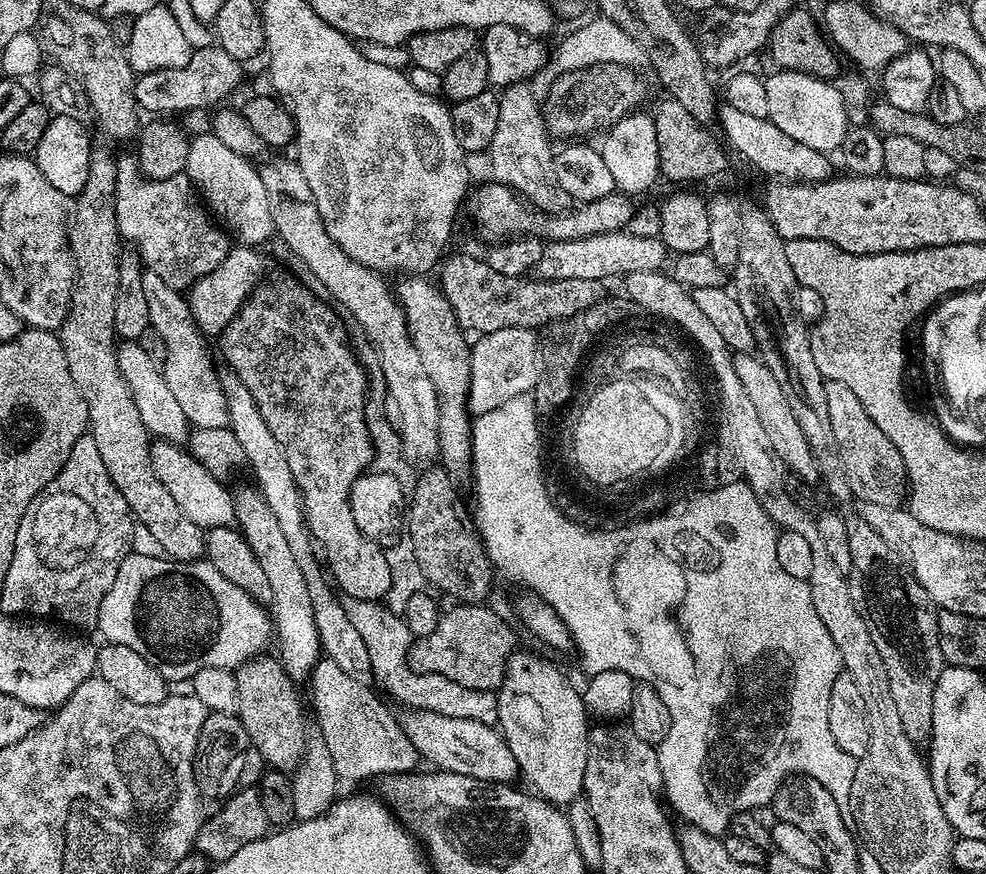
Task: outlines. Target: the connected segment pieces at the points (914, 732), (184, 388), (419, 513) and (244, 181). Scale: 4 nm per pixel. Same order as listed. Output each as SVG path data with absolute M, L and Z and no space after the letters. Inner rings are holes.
M853 515L853 520L847 521L848 537L850 538L850 568L847 569L848 585L850 586L850 598L854 598L854 606L858 606L858 614L862 614L862 622L868 624L870 630L870 638L874 638L874 647L878 650L878 655L882 658L882 666L886 666L886 678L890 678L890 694L894 698L894 707L898 710L900 721L902 721L902 730L906 730L906 738L910 738L913 744L924 746L931 741L932 723L934 722L934 690L938 686L938 678L945 670L944 655L942 654L942 646L938 638L938 615L937 609L934 607L932 600L926 594L926 590L922 590L922 586L912 577L912 571L908 569L903 558L894 550L890 550L890 546L886 546L886 541L876 533L870 526L870 522L863 520L860 515Z
M147 270L142 271L142 292L150 306L150 327L158 330L166 346L162 371L174 398L182 405L182 414L186 414L193 429L225 427L229 421L221 377L212 369L212 360L204 345L206 337L194 322L185 293L174 286L166 286L158 274Z
M442 466L425 467L417 475L406 508L406 538L412 544L414 558L418 558L418 566L422 566L425 581L437 593L445 592L452 602L483 604L489 599L494 565L473 521L464 514L452 484L453 477Z
M214 134L192 136L190 139L186 175L192 187L202 197L211 215L244 246L260 246L263 240L274 236L270 202L266 202L266 186L262 186L260 168L252 164L255 163L249 157L234 154L234 150Z

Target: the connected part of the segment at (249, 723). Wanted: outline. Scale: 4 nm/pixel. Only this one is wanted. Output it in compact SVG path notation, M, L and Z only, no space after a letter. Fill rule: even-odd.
M261 654L253 659L248 660L245 664L240 665L239 668L235 669L236 674L236 689L238 690L238 702L236 703L235 715L240 717L242 726L246 730L246 734L250 738L252 743L252 748L254 749L255 755L256 752L265 760L267 767L269 769L276 769L282 773L291 773L295 769L296 765L299 764L301 758L304 757L304 750L306 747L306 735L304 736L304 712L306 716L306 708L300 705L300 700L296 697L296 688L294 685L293 677L290 677L286 674L286 670L283 666L280 665L279 659L275 655L268 656L269 654Z

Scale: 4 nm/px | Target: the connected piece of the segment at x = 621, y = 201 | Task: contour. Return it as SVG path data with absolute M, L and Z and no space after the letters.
M495 182L487 183L482 185L477 192L475 189L471 193L470 204L472 200L472 220L476 223L481 238L492 240L488 242L503 242L517 234L531 234L553 241L573 240L607 232L623 232L627 229L634 211L634 204L628 201L631 199L619 191L614 191L606 198L590 200L573 207L571 210L548 215L536 211L527 200L521 200L513 188Z

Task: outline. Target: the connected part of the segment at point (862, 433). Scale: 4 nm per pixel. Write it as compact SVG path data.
M830 380L825 383L824 389L830 426L838 442L838 454L842 454L842 470L846 470L853 497L874 506L901 507L907 501L910 489L906 466L902 462L902 454L898 454L898 446L894 446L894 442L890 442L890 438L886 438L886 434L874 426L874 418L866 414L854 390L850 390L846 382Z

